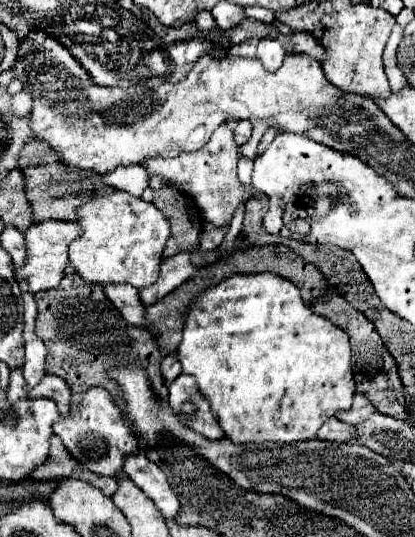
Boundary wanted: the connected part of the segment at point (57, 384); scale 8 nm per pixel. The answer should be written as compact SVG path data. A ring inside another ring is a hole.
M45 376L35 388L29 390L29 398L51 398L61 414L69 412L69 386L57 376Z

